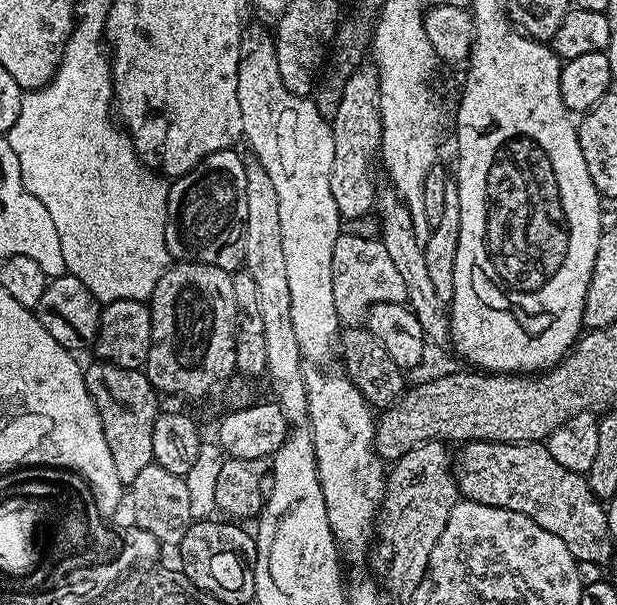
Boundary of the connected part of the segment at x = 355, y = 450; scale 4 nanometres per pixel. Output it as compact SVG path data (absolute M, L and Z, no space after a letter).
M269 39L263 40L260 44L255 44L246 49L245 55L239 64L239 73L237 74L237 102L241 106L241 136L251 147L254 159L269 174L269 182L273 182L273 190L277 192L277 215L281 220L281 250L285 250L285 271L289 277L289 310L293 314L293 334L297 334L297 346L301 350L303 359L303 377L305 378L305 390L307 391L307 418L311 430L311 441L315 447L315 457L317 458L317 470L319 471L319 481L321 490L325 494L325 510L329 514L329 526L335 535L335 542L340 549L351 560L368 559L369 547L373 542L373 533L375 522L379 515L379 508L383 505L383 495L387 489L388 473L385 471L384 461L380 460L375 454L375 422L376 417L373 415L373 409L367 403L366 398L353 386L353 382L343 371L340 361L337 359L337 345L341 340L341 325L339 315L335 309L335 299L333 298L333 246L337 238L341 235L341 217L337 210L337 202L333 202L333 190L329 190L329 178L333 170L333 130L329 121L317 110L314 99L306 96L298 96L290 93L285 88L281 80L281 74L278 73L278 54L275 52L276 45Z

